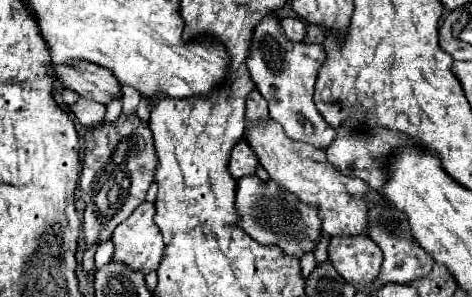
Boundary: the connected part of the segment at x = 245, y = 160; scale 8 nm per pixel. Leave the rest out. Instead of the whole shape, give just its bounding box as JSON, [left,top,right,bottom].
[229,139,259,179]

